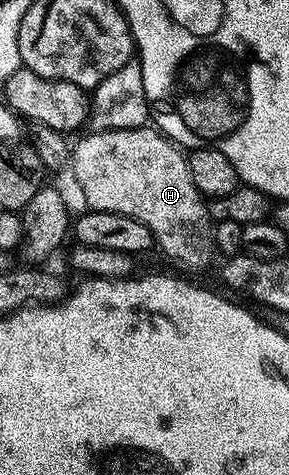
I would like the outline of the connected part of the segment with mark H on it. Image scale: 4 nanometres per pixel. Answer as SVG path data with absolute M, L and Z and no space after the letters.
M150 126L140 128L129 128L128 130L112 130L111 132L90 132L86 134L79 144L75 143L72 148L72 173L78 179L78 184L82 187L82 196L86 199L85 207L95 212L111 212L112 214L128 214L148 226L154 235L154 243L157 251L162 251L174 264L179 264L182 268L187 268L190 272L198 272L201 268L206 268L210 264L210 259L216 256L214 247L214 225L215 221L210 215L210 205L204 199L202 192L196 190L196 182L192 182L192 174L186 165L187 157L171 141L167 140L161 132Z

